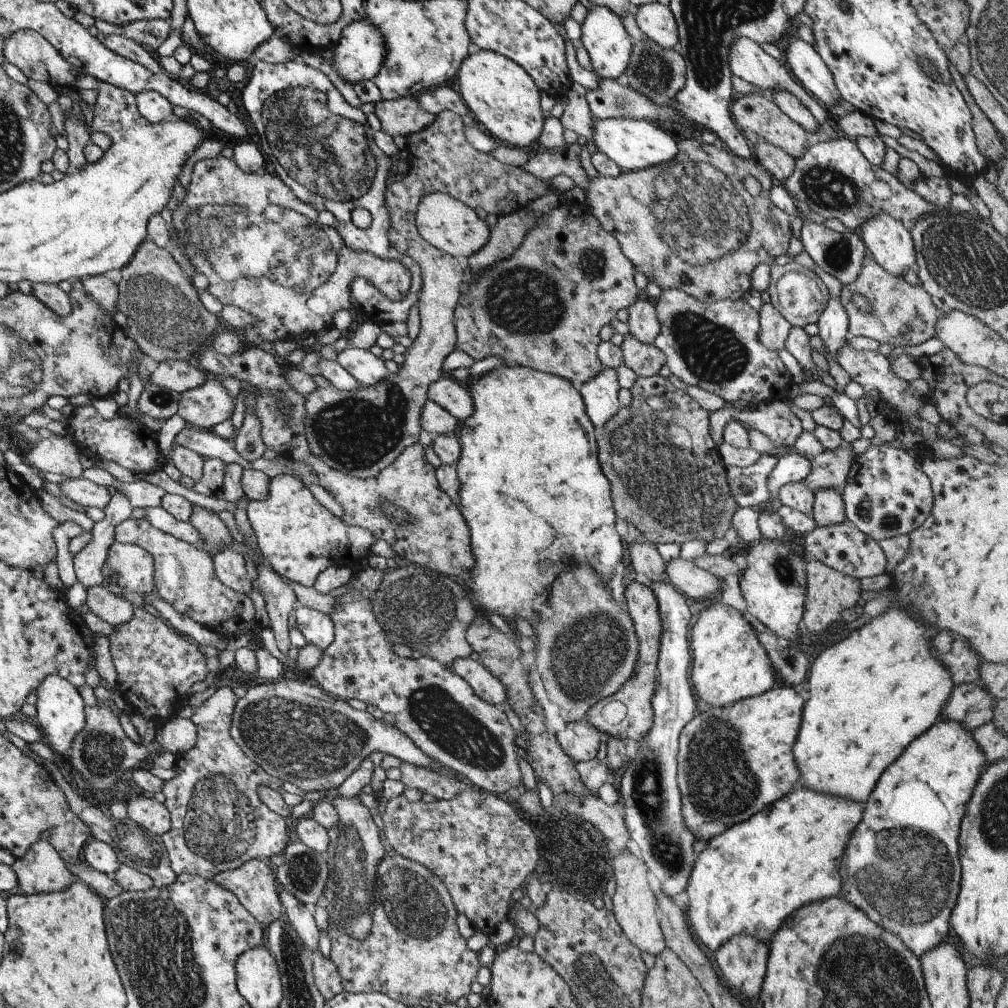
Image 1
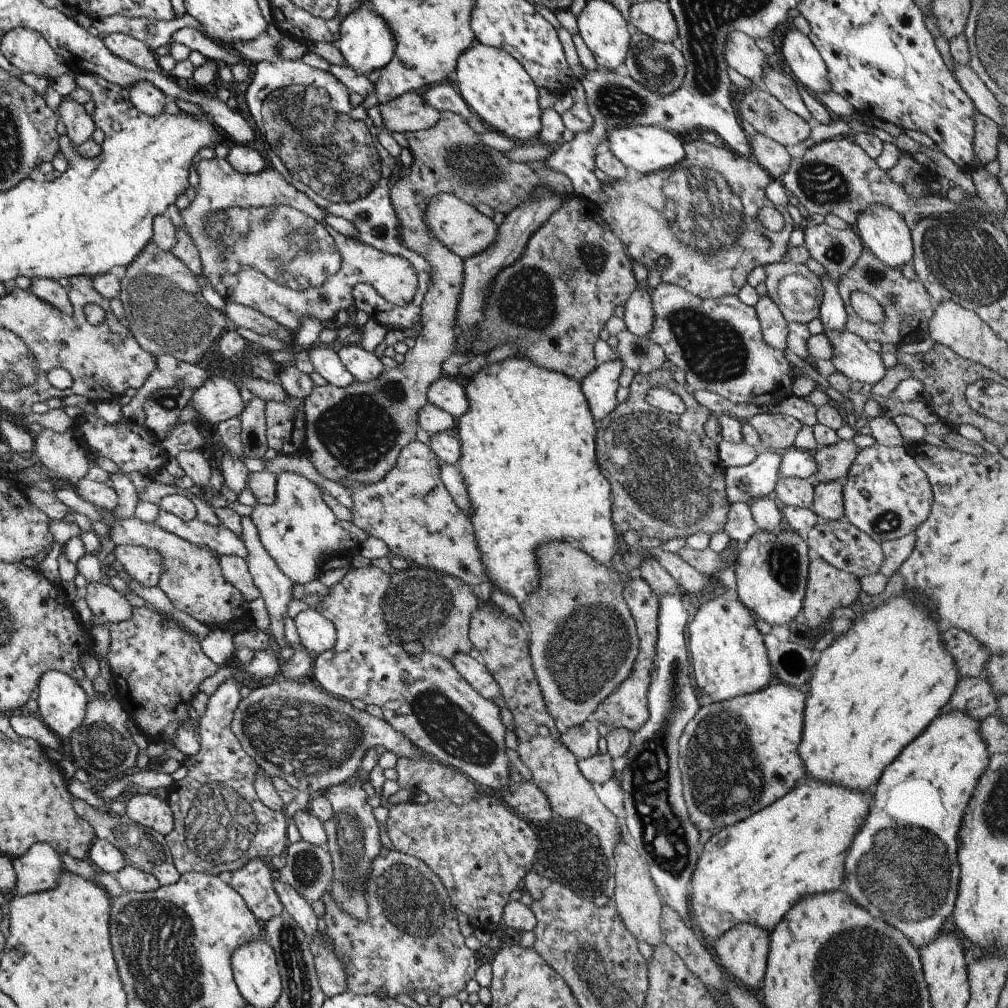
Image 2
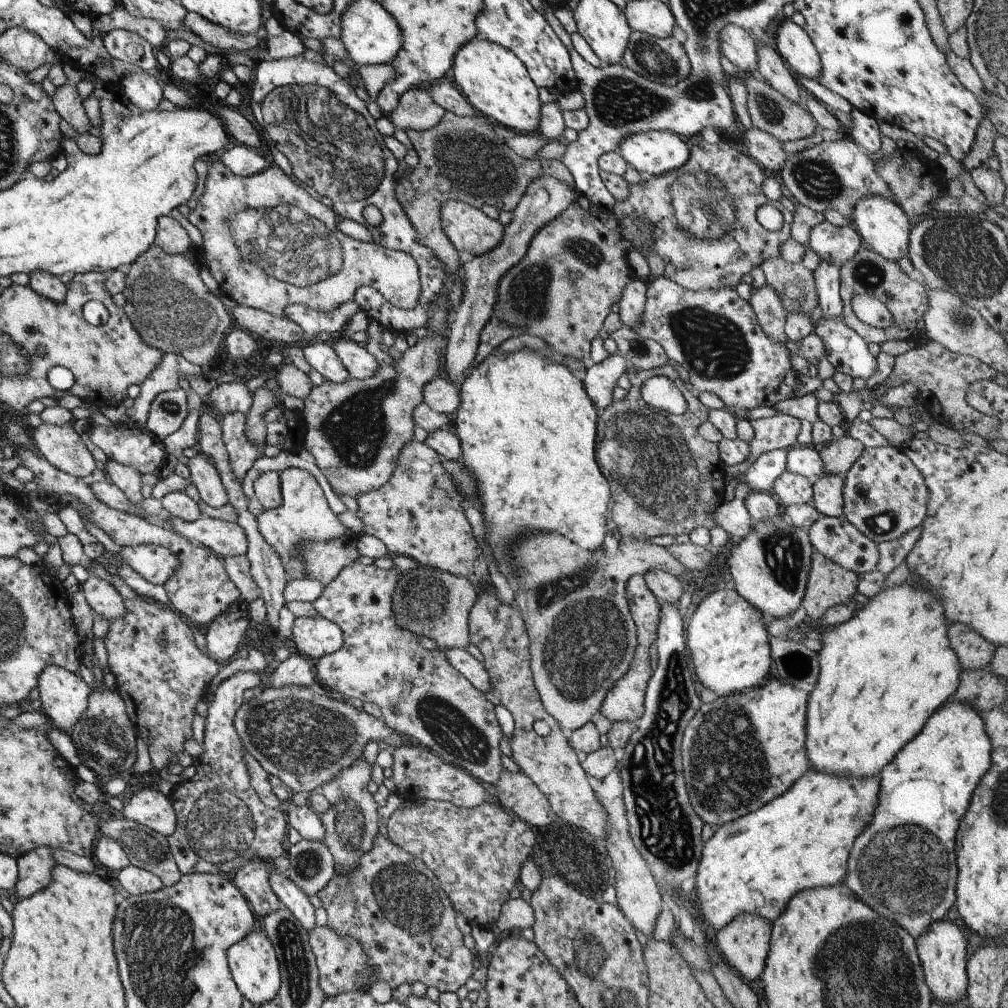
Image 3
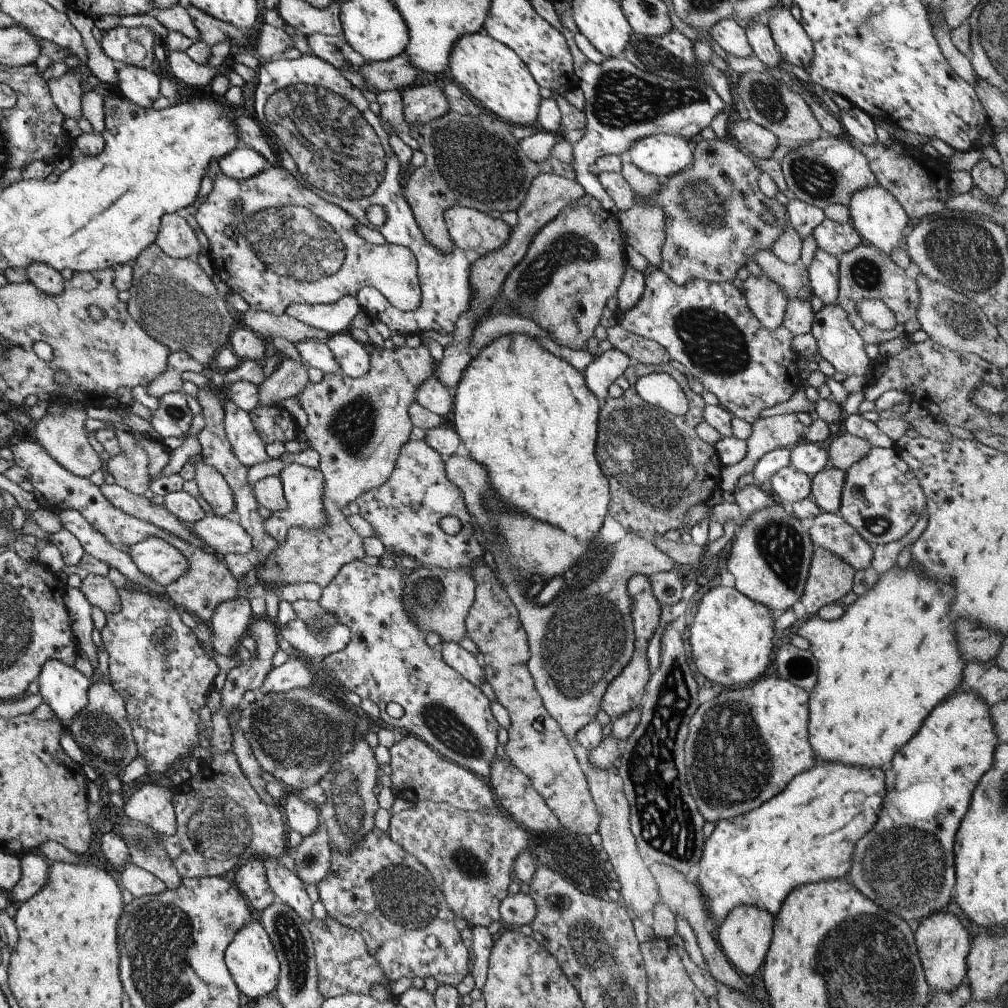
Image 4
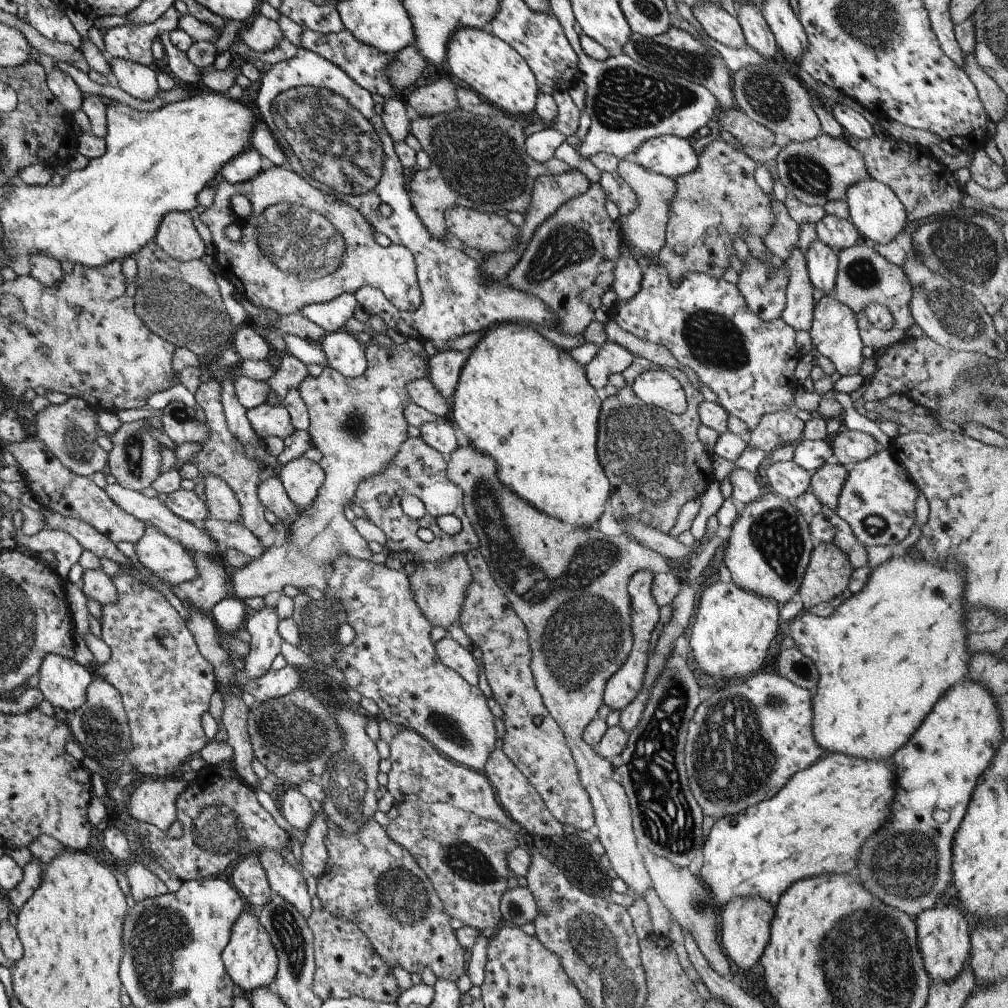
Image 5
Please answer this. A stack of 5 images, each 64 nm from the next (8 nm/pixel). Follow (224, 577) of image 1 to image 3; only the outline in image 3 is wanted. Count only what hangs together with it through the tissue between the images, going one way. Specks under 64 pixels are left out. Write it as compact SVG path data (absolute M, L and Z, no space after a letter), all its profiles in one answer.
M244 555L225 556L221 558L226 576L240 593L244 603L252 602L259 597L257 586L252 582L249 573L249 562Z

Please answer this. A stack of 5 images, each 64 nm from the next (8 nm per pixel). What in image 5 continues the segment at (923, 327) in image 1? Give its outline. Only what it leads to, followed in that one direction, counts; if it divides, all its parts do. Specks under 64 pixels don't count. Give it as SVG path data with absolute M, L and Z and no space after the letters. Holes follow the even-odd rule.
M861 239L859 242L853 244L853 246L844 248L836 253L838 260L833 296L839 302L848 306L849 310L855 314L861 344L881 350L885 346L890 346L904 339L907 328L914 322L907 308L907 302L911 298L909 280L905 278L901 267L887 262L883 256L875 252L873 246L874 243ZM868 304L879 304L879 306L884 306L889 310L889 314L893 317L893 326L889 330L882 331L875 328L865 318L863 308Z

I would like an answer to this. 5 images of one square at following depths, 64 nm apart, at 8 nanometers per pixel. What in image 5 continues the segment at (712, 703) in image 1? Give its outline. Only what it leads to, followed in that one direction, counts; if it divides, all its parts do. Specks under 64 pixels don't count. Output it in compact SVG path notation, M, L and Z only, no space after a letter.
M718 580L705 586L699 596L699 604L695 608L695 622L689 628L688 643L693 660L707 676L711 676L716 682L722 684L727 684L727 680L733 683L747 678L763 666L769 654L769 642L777 632L782 630L778 618L779 610L780 605L773 598L757 596L749 590L737 588L732 581L723 583Z

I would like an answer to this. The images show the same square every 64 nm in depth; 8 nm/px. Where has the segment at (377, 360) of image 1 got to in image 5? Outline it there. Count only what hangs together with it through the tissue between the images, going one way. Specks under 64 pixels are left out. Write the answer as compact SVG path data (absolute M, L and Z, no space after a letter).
M343 330L323 333L317 343L325 354L326 366L344 377L357 377L368 366L367 357L363 354L364 344Z

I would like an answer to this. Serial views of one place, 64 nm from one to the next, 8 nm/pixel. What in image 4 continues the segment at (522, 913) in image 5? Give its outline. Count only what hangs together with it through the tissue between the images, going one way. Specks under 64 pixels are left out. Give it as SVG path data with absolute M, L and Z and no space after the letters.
M517 892L507 894L498 906L500 924L505 928L515 928L530 924L535 916L535 904L529 894Z

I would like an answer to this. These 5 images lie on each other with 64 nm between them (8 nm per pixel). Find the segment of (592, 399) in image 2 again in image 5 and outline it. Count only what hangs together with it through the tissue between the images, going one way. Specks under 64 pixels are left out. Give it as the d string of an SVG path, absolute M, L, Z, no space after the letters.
M605 341L598 346L595 356L584 366L587 382L593 388L603 388L609 374L622 372L633 362L634 356L623 346Z

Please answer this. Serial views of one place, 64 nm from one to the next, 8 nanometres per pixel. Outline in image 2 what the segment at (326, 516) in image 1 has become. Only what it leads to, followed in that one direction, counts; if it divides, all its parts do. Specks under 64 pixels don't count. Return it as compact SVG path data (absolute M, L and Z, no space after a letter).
M281 472L274 481L274 502L271 505L257 502L248 516L261 547L293 585L305 585L319 578L318 561L324 555L351 560L368 538L351 523L337 520L320 498L320 491L301 476Z

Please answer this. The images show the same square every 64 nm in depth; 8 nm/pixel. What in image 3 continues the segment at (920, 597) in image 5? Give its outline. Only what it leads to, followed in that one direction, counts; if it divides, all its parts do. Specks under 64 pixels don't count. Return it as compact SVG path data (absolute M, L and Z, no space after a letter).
M906 581L901 586L885 586L867 604L851 606L851 618L845 624L829 626L818 635L812 633L821 644L816 652L819 678L806 702L805 756L813 770L841 774L841 778L877 776L893 760L897 750L921 732L927 718L952 698L959 682L960 666L945 638L941 602L910 585Z

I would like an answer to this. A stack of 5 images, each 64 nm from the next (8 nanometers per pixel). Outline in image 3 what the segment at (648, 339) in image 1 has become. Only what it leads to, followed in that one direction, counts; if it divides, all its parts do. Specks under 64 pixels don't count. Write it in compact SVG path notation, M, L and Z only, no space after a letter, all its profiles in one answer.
M632 274L630 282L622 291L619 300L619 317L626 328L633 329L642 322L642 311L646 302L647 282Z

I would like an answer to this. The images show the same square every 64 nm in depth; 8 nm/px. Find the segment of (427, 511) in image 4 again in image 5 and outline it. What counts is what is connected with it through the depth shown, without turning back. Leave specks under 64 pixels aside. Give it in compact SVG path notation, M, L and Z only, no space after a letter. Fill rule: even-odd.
M407 437L381 474L373 474L357 484L351 501L360 506L367 520L383 532L384 547L389 555L393 556L396 552L409 552L414 557L415 563L425 562L425 560L441 562L441 558L453 558L453 554L465 555L473 548L479 549L477 535L465 516L462 490L447 478L446 463L446 458L443 458L442 454L427 446L419 437ZM407 494L421 500L425 508L422 518L412 519L401 510L399 498ZM443 514L453 514L460 521L459 532L449 535L439 529L436 520ZM419 528L429 530L433 534L433 539L430 542L421 541L416 534Z

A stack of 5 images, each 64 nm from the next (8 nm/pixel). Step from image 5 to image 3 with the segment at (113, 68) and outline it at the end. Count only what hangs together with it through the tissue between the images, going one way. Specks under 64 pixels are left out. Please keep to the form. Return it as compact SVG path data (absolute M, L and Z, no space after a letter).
M135 70L132 73L123 72L119 86L126 100L144 112L157 110L162 96L161 84L156 81L152 72Z

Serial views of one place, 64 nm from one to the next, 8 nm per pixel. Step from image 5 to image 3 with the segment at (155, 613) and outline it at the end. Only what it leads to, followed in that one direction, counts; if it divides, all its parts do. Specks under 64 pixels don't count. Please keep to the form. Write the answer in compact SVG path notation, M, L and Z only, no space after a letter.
M137 596L135 600L124 600L126 612L122 618L109 621L107 635L103 639L107 650L108 671L115 677L115 692L124 703L129 721L134 727L135 736L145 742L150 759L151 770L158 771L167 766L169 758L183 752L183 746L191 738L191 720L197 702L204 698L211 678L218 673L219 666L207 658L195 646L193 632L188 628L185 618L167 606L153 600Z

